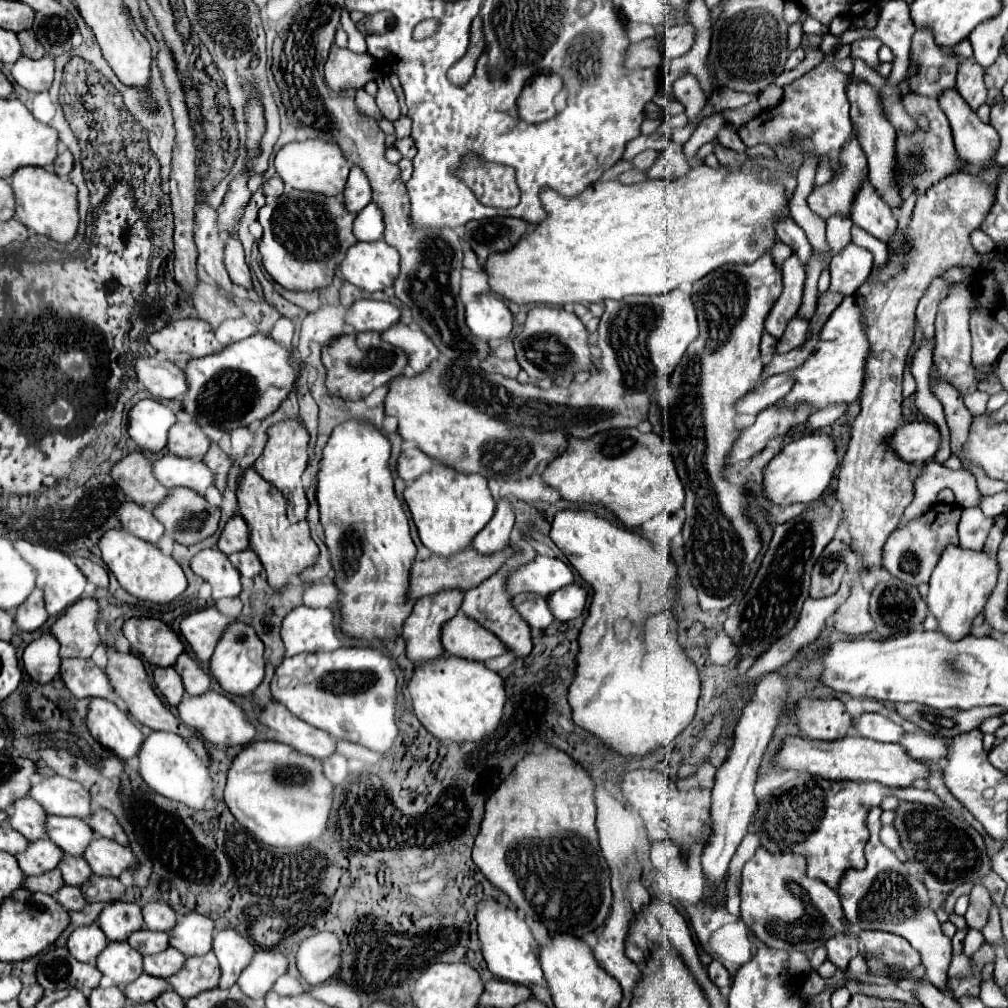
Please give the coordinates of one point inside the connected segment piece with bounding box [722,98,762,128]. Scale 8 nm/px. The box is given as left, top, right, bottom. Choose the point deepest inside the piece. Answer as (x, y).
(739, 117)

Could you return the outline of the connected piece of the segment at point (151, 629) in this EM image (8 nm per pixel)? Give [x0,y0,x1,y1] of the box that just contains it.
[124,618,186,666]

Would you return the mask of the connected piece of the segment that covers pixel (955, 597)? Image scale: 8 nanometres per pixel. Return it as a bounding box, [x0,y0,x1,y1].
[926,546,998,640]

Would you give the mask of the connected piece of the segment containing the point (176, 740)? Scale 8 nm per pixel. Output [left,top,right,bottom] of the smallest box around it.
[138,732,214,810]

